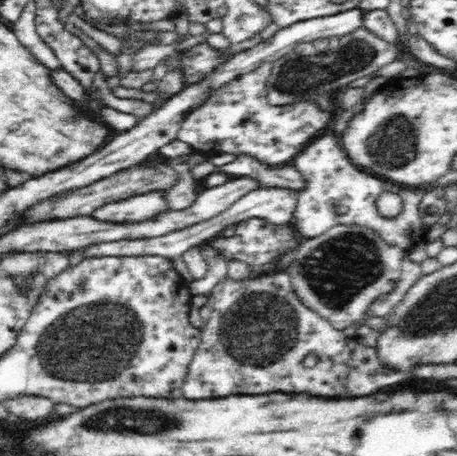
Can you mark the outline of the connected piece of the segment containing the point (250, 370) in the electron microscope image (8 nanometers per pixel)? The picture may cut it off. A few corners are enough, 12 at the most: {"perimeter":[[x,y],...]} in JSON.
{"perimeter":[[285,270],[213,288],[185,398],[403,384]]}

